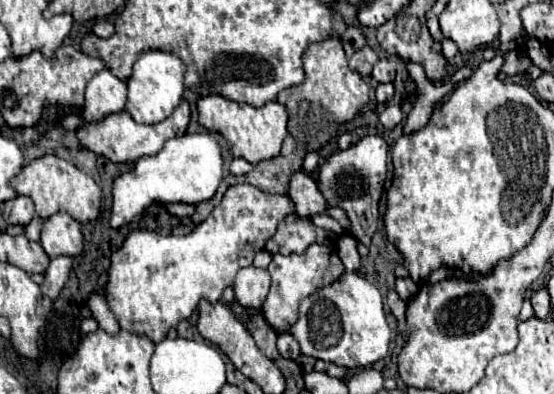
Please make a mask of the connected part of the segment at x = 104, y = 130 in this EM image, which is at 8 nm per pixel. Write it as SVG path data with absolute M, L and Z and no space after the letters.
M181 101L181 105L175 109L175 113L167 121L161 121L155 125L139 125L131 119L131 115L127 111L119 111L119 113L111 113L111 115L103 117L101 121L81 119L81 125L77 127L77 139L79 139L81 147L85 147L87 151L91 151L95 155L103 155L105 159L109 159L113 163L135 163L137 159L141 159L145 155L159 153L167 139L185 135L187 127L189 127L189 119L191 119L191 109L189 109L187 101Z

